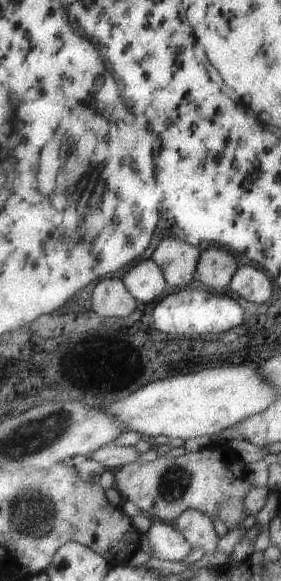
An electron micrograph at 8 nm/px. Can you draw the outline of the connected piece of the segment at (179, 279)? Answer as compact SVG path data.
M164 239L154 250L151 258L165 274L172 287L186 287L196 280L196 268L202 251L180 239Z

